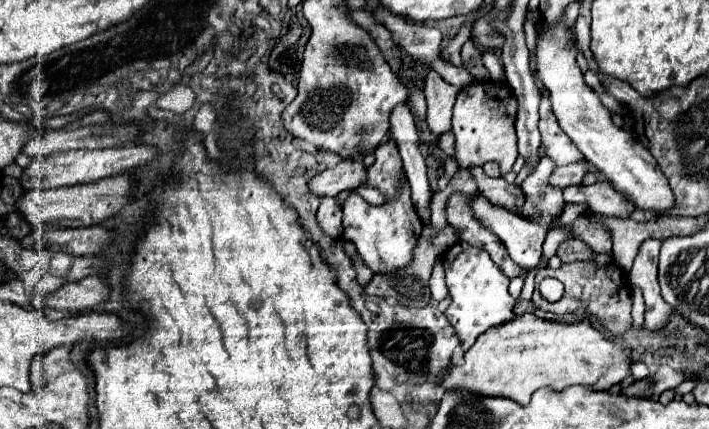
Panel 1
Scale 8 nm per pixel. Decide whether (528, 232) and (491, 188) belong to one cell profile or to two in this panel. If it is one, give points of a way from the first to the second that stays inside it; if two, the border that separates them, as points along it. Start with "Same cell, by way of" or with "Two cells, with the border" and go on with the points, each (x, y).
Two cells, with the border (478, 193), (484, 195), (487, 199), (490, 199), (491, 203), (494, 203), (495, 205), (505, 207), (505, 209), (518, 212), (518, 214), (522, 214)

